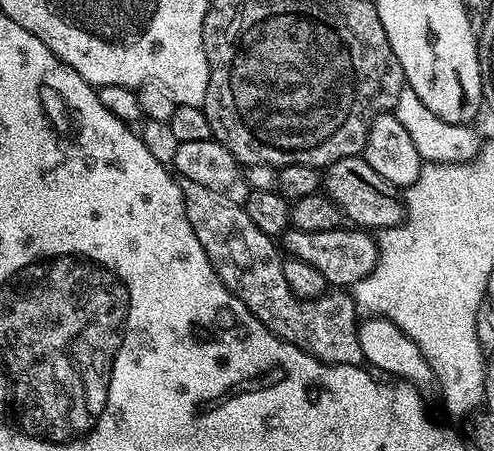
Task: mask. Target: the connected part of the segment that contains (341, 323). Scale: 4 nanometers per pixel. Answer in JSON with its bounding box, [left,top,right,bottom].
[179,180,364,365]

